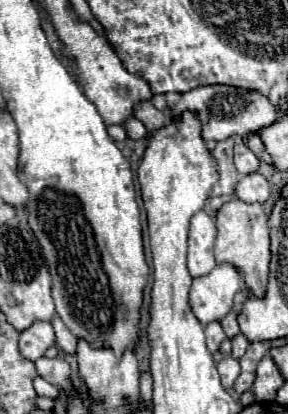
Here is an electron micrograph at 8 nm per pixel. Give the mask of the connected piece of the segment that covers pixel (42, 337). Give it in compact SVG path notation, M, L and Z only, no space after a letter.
M35 321L19 335L19 349L23 357L31 361L45 355L47 347L51 347L53 343L55 343L55 333L49 321Z

